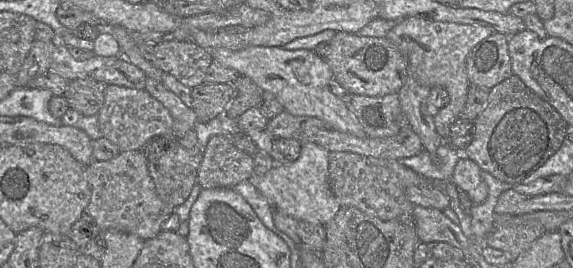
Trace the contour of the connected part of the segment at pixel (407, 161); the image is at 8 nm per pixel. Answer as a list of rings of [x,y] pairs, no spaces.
[[[443,143],[435,155],[423,149],[419,154],[399,159],[398,162],[426,178],[451,181],[454,168],[462,157],[462,152],[452,148],[448,143]]]

